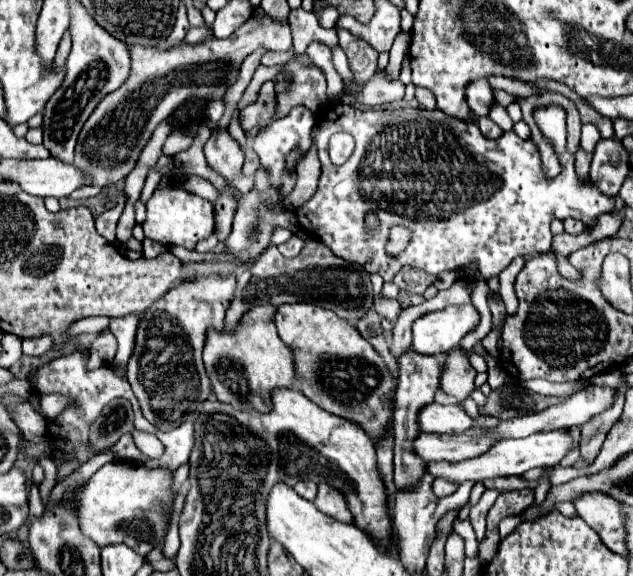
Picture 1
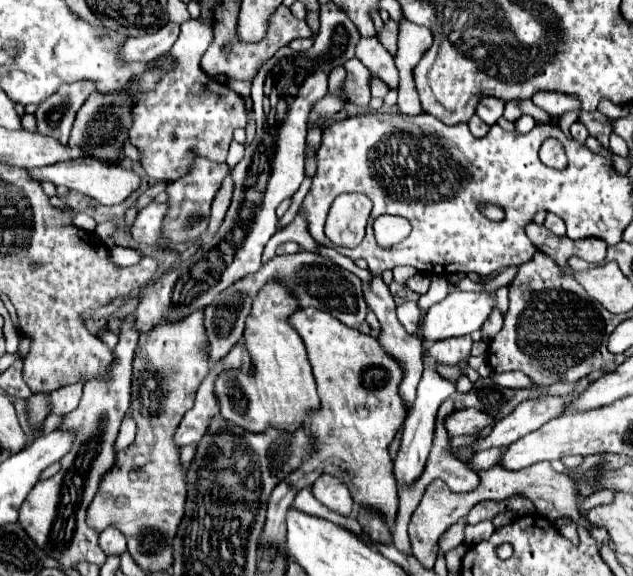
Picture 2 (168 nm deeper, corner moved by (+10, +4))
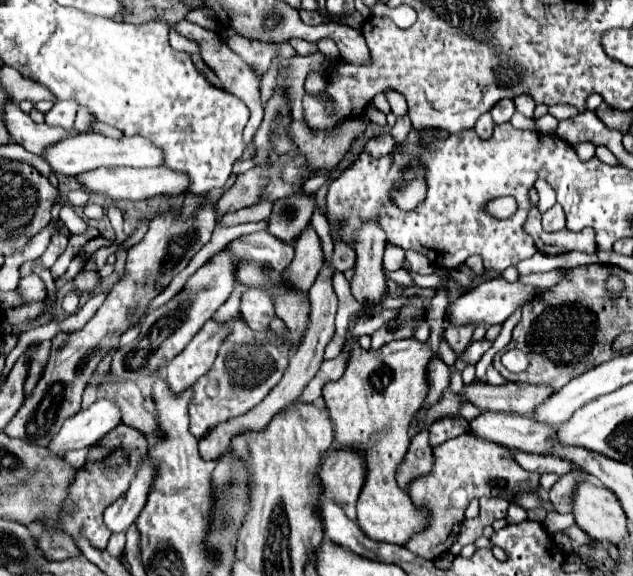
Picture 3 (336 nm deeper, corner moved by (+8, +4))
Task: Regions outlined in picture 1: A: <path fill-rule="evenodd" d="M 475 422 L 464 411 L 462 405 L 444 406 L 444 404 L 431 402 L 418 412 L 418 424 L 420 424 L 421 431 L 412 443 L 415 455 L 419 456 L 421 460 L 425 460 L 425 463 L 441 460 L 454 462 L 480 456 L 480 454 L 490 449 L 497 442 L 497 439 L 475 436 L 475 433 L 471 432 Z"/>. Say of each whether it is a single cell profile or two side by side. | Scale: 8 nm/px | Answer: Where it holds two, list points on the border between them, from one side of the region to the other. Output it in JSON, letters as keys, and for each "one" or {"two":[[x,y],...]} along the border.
{"A":{"two":[[420,431],[436,434],[470,431]]}}

